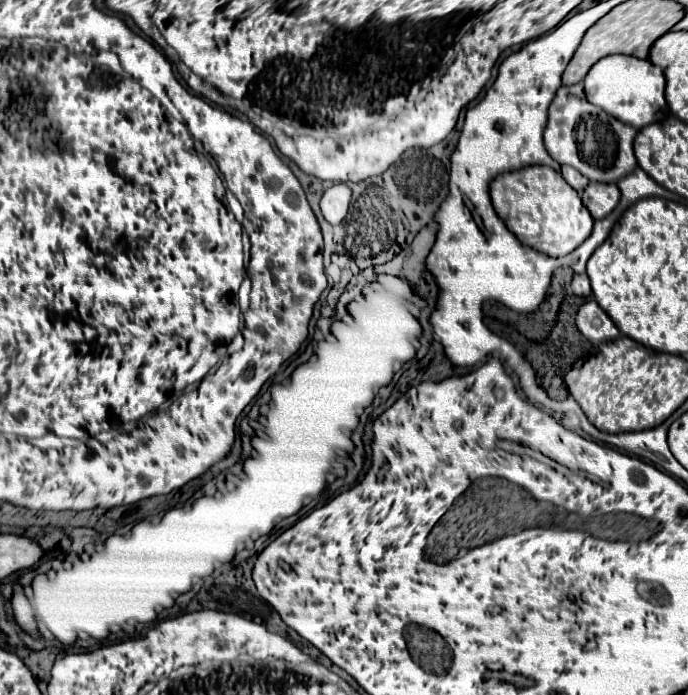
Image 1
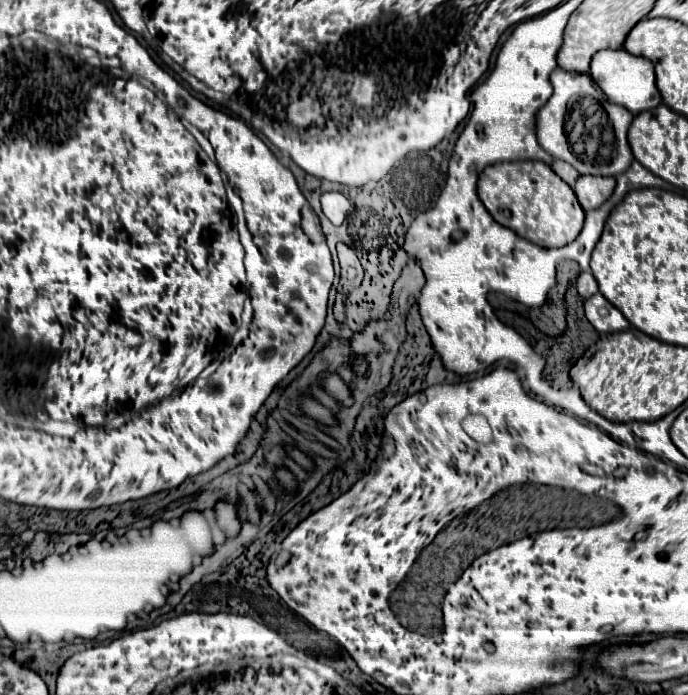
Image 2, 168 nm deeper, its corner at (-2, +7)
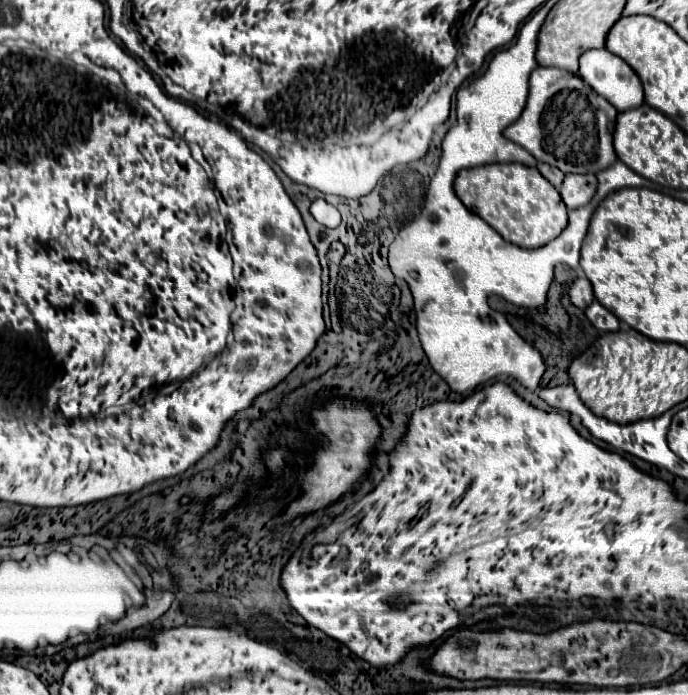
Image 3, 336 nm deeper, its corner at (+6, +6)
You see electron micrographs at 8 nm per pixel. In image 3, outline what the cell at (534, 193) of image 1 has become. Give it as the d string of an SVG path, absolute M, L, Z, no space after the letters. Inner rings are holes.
M495 163L461 169L455 177L455 195L483 221L487 221L505 241L535 249L553 241L567 225L567 207L559 191L533 167L519 163Z

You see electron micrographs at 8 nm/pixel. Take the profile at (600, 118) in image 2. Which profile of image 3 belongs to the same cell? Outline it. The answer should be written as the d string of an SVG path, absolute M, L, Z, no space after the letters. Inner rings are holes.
M537 67L533 69L533 75L529 79L529 99L525 111L513 125L505 129L505 137L525 147L529 153L535 155L537 161L549 163L561 169L563 173L597 173L617 159L611 137L613 129L611 111L615 111L613 105L609 105L607 99L597 95L577 73L569 73L557 67Z

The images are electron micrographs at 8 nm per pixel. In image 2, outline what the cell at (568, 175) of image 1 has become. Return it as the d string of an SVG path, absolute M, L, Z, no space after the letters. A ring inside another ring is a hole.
M555 160L553 162L553 166L551 166L569 186L573 186L573 182L579 178L579 174L577 174L577 170L573 170L573 166L569 166L567 162L561 162L561 160Z

